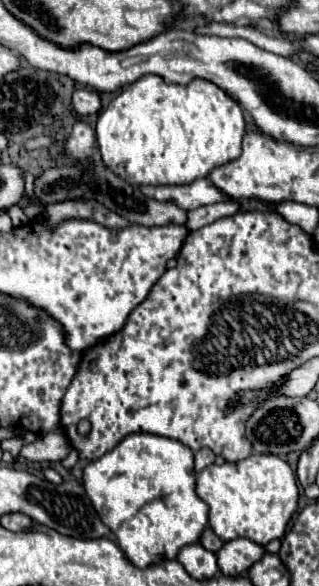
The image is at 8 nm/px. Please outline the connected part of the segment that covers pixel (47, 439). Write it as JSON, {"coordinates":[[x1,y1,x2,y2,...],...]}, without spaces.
{"coordinates":[[44,434,36,442,22,448,22,456,36,462,64,460,70,454,70,442,64,434]]}

